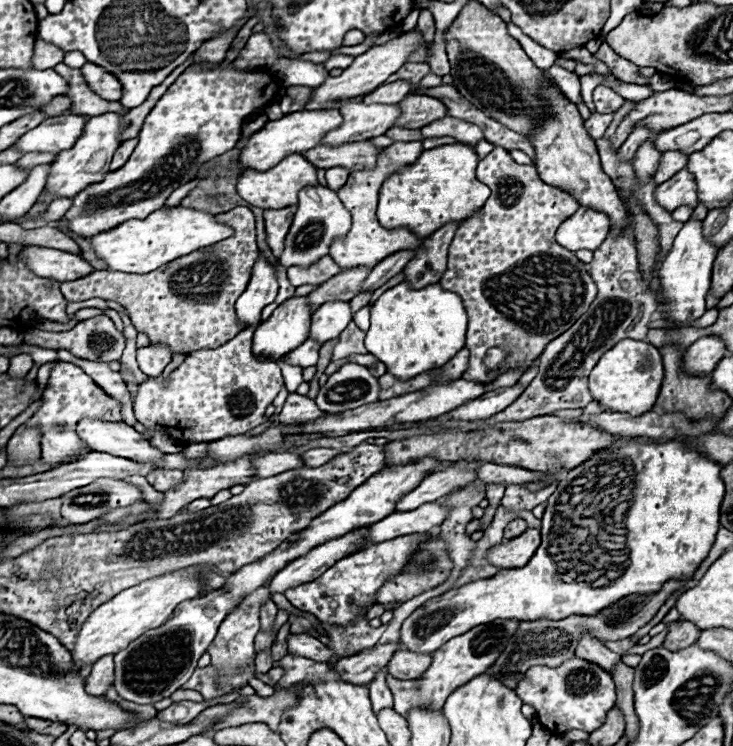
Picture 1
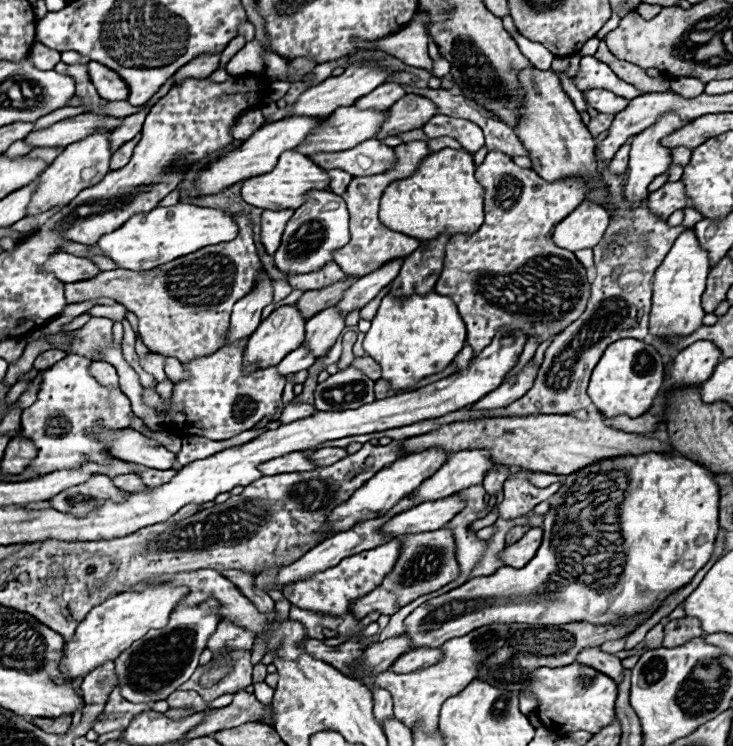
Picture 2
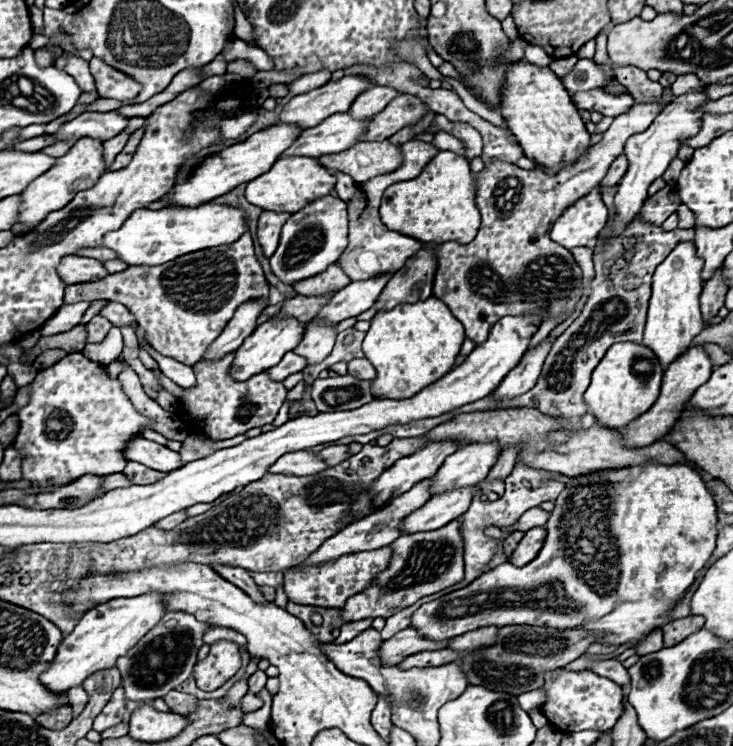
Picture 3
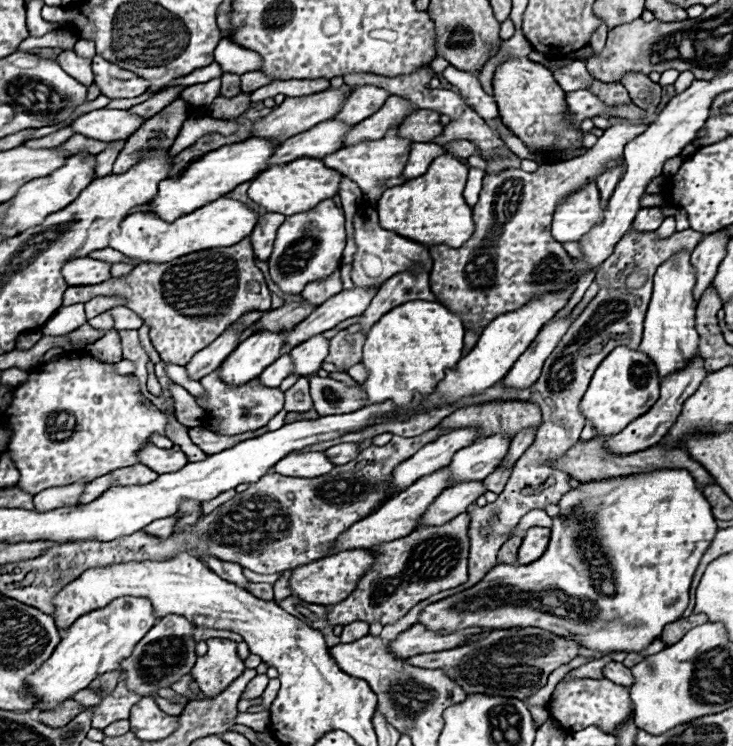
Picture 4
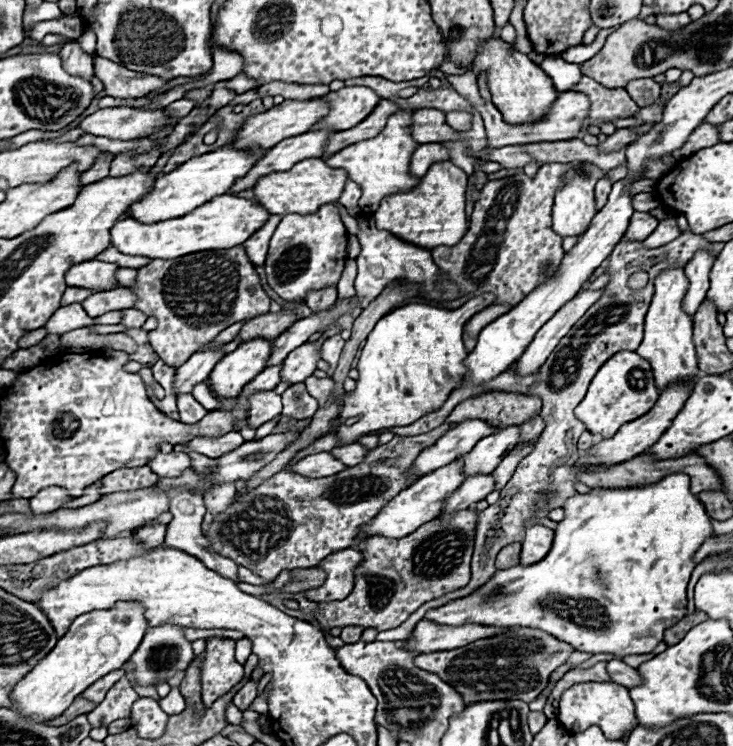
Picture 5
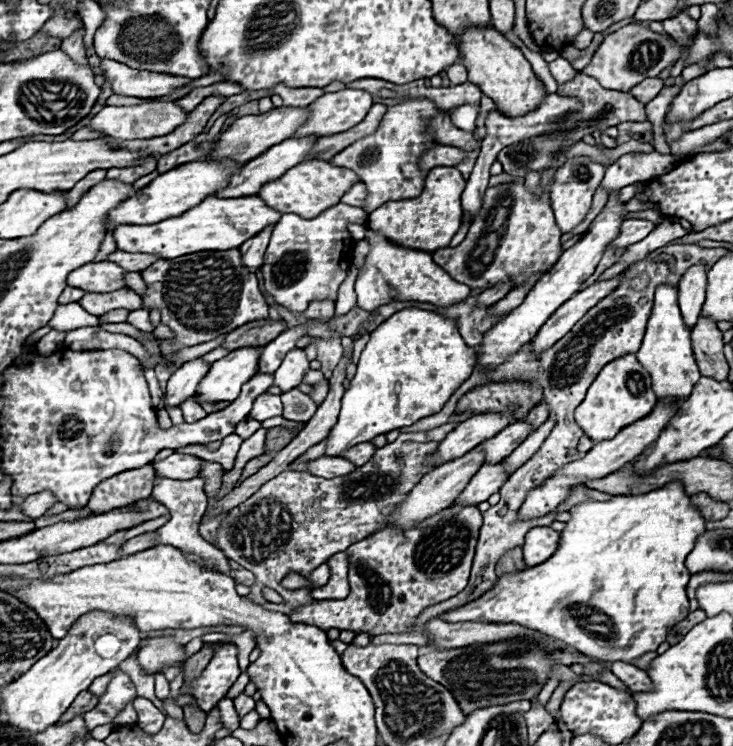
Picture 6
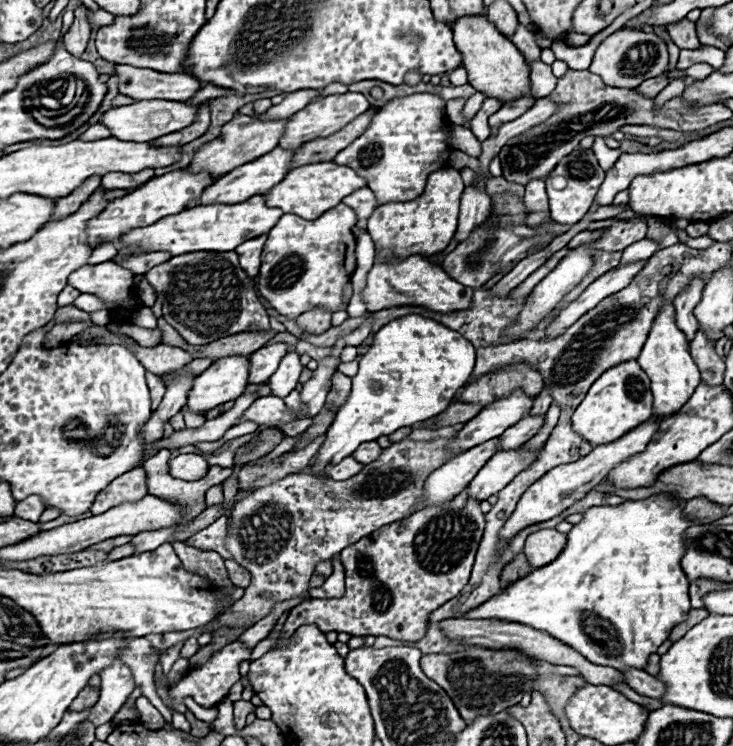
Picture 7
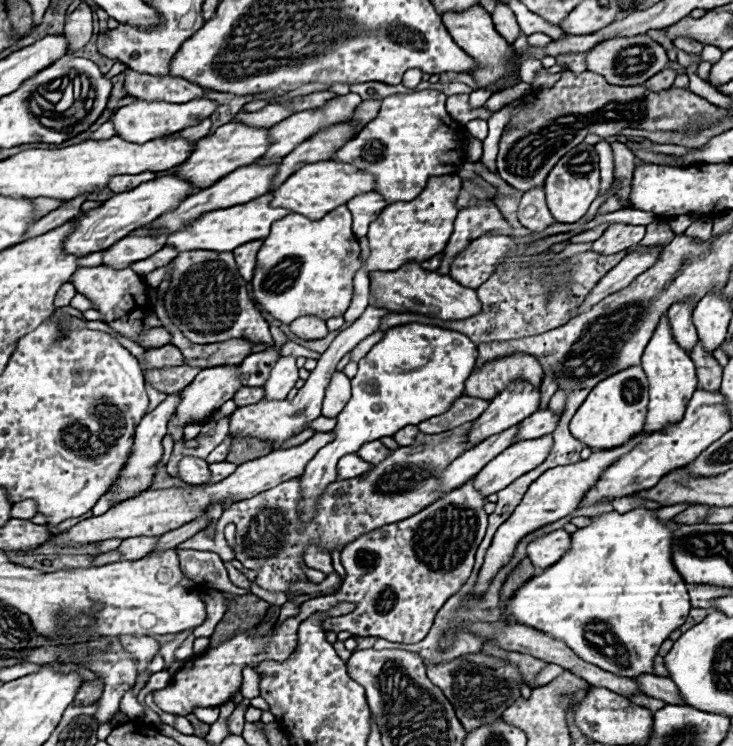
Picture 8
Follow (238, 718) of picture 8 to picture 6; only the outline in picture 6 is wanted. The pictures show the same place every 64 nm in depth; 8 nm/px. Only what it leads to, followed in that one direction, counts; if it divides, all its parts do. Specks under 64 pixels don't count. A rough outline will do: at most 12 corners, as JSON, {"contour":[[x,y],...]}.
{"contour":[[246,692],[234,698],[240,718],[254,710],[254,698]]}

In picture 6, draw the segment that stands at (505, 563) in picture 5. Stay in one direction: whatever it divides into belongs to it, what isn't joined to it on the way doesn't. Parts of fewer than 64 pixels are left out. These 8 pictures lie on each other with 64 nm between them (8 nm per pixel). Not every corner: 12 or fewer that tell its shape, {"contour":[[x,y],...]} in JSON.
{"contour":[[522,548],[506,552],[498,564],[496,574],[524,568]]}

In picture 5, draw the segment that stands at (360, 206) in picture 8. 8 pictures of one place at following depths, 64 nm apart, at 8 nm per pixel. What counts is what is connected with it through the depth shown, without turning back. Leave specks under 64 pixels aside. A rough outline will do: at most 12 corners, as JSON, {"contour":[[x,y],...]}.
{"contour":[[346,182],[340,204],[348,210],[358,206],[360,186]]}

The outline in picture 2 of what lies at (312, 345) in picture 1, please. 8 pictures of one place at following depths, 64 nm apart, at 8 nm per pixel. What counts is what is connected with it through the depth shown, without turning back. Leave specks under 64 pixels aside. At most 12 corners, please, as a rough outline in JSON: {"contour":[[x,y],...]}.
{"contour":[[306,346],[292,350],[278,364],[282,376],[308,370],[316,362]]}

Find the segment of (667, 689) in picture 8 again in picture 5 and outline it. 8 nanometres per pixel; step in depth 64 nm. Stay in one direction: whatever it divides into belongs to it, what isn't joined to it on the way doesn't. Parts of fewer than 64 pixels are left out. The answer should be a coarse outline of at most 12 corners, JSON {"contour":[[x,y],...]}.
{"contour":[[622,660],[608,662],[608,674],[626,688],[642,684],[636,668]]}

